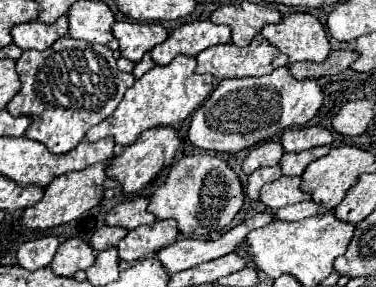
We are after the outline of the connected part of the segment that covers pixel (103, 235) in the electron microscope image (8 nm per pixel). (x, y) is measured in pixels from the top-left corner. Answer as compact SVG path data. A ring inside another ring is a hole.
M103 226L103 228L99 228L99 230L91 236L91 246L93 246L97 252L107 250L107 248L111 248L111 246L117 246L117 242L119 242L127 232L129 232L129 230L119 228L119 226L115 226L115 228Z

